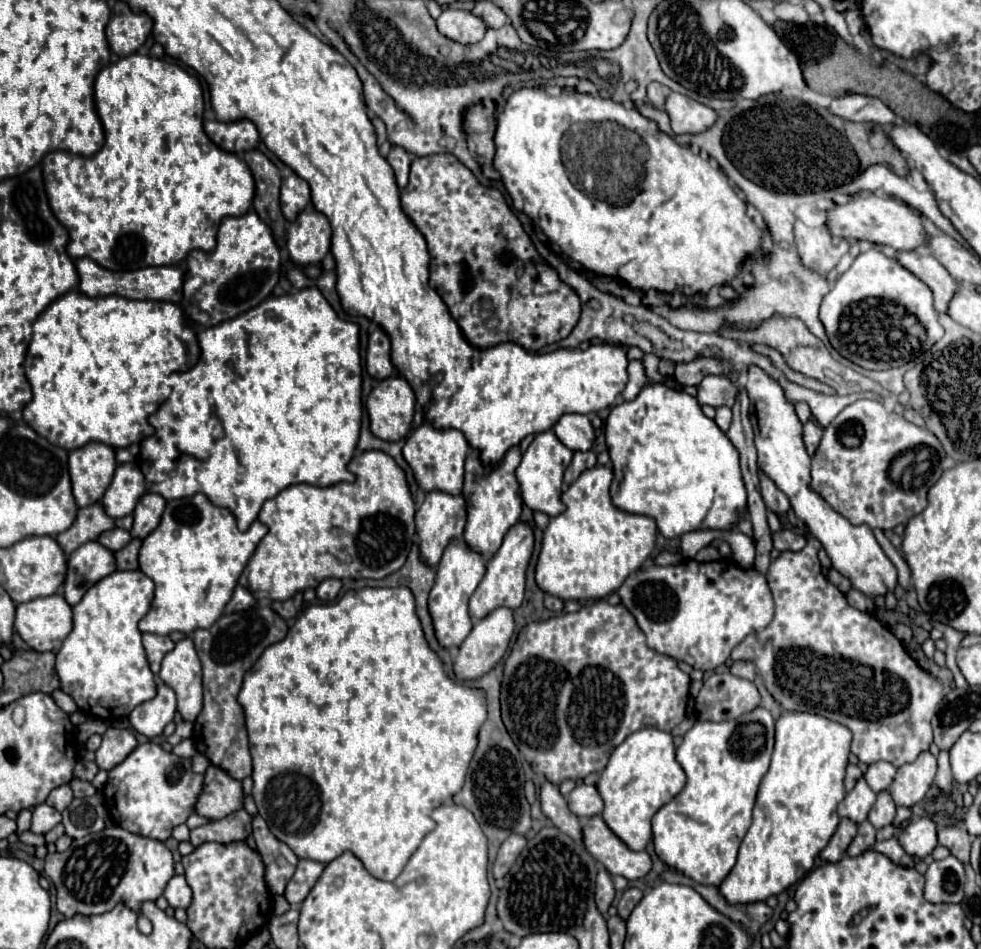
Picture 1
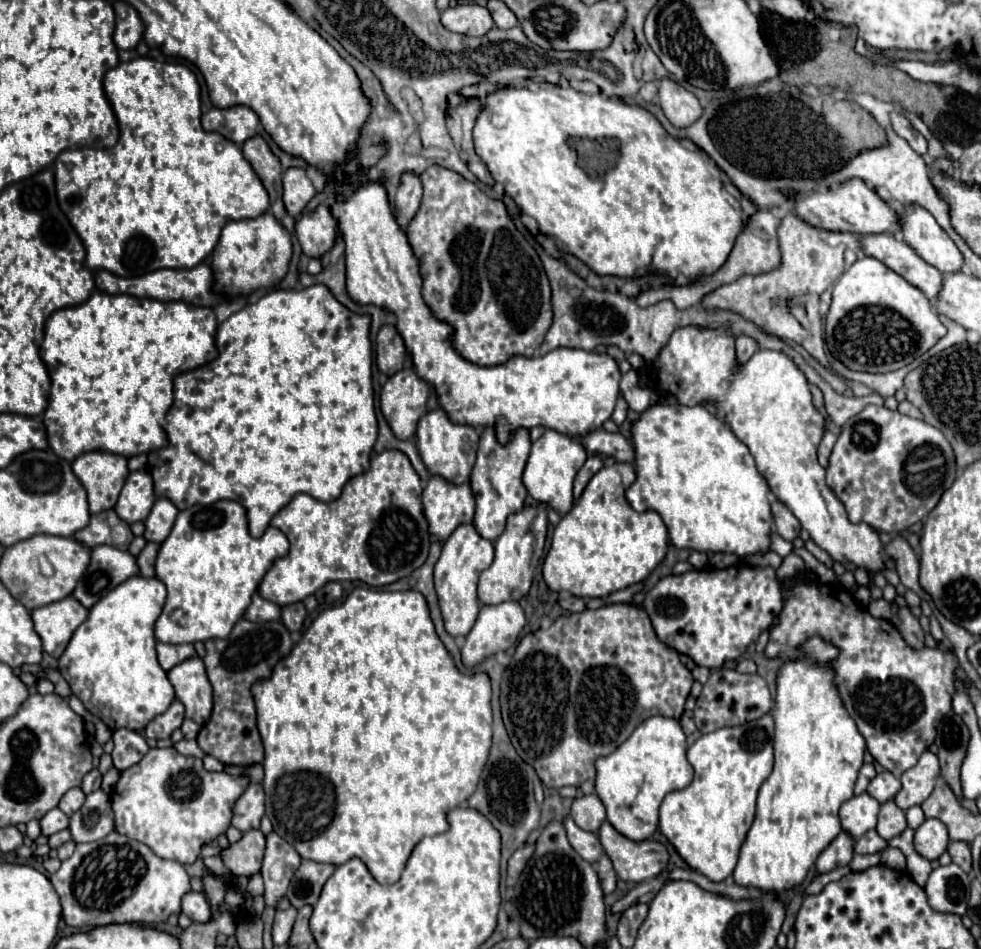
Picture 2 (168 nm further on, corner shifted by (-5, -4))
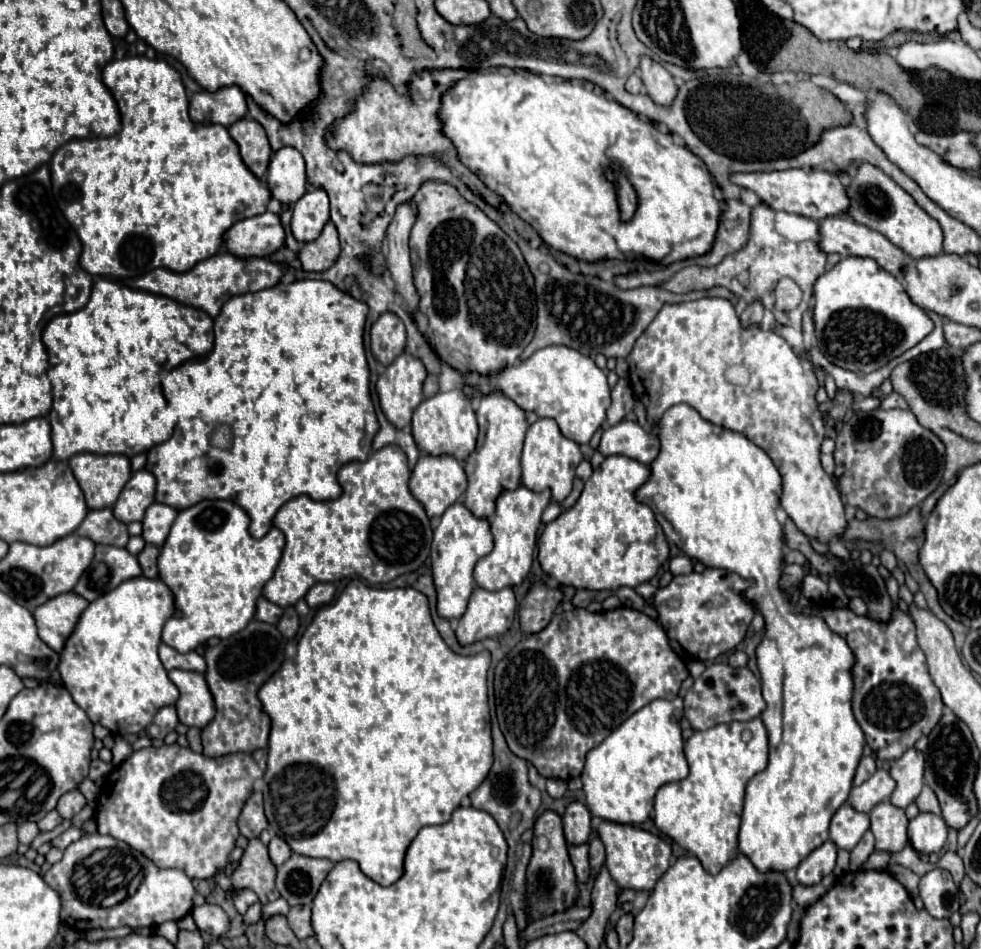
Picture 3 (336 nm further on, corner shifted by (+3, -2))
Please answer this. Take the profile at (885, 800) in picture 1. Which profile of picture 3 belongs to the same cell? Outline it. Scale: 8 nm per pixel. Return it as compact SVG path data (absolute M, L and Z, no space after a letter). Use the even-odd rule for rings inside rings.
M890 801L870 811L870 831L876 837L876 851L900 853L908 845L908 817L904 809L894 807Z

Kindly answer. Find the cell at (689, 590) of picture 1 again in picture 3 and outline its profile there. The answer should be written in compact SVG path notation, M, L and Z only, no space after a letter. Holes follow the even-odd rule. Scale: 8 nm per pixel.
M704 569L702 573L678 575L668 587L658 589L654 607L660 613L660 625L670 639L676 639L696 659L712 661L718 655L732 651L746 635L754 617L754 607L742 597L746 587L750 587L750 581L744 581L736 573L726 569Z

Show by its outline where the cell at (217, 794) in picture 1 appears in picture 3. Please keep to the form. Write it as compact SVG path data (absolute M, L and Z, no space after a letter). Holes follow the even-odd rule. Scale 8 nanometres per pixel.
M254 791L252 797L246 801L238 823L240 823L240 833L248 839L260 837L260 833L268 827L268 819L264 815L264 803L262 803L260 791Z

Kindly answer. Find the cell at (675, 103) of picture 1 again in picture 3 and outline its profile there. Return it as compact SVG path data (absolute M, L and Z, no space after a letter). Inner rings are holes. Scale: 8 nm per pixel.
M640 57L640 65L638 65L638 73L648 89L648 95L654 99L654 103L658 105L670 105L678 93L676 83L672 79L672 75L656 61L652 61L650 57Z

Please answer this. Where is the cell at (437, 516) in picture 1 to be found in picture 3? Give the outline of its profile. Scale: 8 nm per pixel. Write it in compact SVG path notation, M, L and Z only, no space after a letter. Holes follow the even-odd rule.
M420 455L410 477L412 495L424 505L428 517L442 515L466 491L462 463L452 455Z

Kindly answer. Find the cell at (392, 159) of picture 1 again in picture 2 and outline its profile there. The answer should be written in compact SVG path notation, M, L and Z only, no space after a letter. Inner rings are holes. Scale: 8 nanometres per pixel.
M404 173L404 181L400 181L400 185L394 191L394 199L392 199L394 213L402 229L406 229L406 225L418 211L420 199L422 199L420 177L416 177L414 173Z

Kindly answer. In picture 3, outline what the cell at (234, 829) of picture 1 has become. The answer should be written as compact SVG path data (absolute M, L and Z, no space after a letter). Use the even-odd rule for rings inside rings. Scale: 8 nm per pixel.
M252 839L240 859L240 867L232 873L232 883L236 887L252 889L260 903L266 905L278 899L280 893L276 891L276 867L270 861L268 849L262 845L260 839Z

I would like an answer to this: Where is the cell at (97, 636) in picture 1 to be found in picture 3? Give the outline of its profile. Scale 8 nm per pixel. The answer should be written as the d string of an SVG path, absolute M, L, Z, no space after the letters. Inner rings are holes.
M134 577L118 585L114 591L92 601L82 613L74 633L66 641L60 653L60 675L74 697L74 701L86 711L92 723L104 725L114 735L136 735L152 723L152 717L160 707L174 705L180 697L178 687L168 679L168 673L158 657L158 645L162 641L164 623L176 615L174 595L162 579Z

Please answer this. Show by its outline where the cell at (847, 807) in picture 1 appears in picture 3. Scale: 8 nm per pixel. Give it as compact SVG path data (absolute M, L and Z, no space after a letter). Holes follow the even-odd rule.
M844 803L830 821L830 841L846 851L852 851L856 843L862 839L862 835L868 831L870 819L866 813L858 813L850 807L850 803Z

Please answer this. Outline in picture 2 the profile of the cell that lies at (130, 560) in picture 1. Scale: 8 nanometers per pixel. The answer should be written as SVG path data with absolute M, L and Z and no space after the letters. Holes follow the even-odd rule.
M146 543L146 547L136 557L138 563L138 575L142 577L154 577L154 561L158 555L158 543Z

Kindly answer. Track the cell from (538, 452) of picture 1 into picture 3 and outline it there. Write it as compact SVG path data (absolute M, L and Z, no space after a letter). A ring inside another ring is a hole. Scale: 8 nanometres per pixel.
M542 417L536 423L532 423L526 433L524 453L522 453L522 483L532 491L550 489L552 497L558 503L562 503L568 497L568 493L572 491L574 471L582 459L584 457L580 453L580 447L572 439L560 433L558 423L550 417Z

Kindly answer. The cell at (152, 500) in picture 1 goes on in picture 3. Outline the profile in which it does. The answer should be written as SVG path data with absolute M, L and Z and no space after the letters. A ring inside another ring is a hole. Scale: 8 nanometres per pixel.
M152 503L146 509L144 521L142 521L142 525L144 525L142 537L146 539L146 543L162 547L168 533L170 533L170 527L172 527L176 515L178 515L178 511L174 507L168 507L164 503Z

